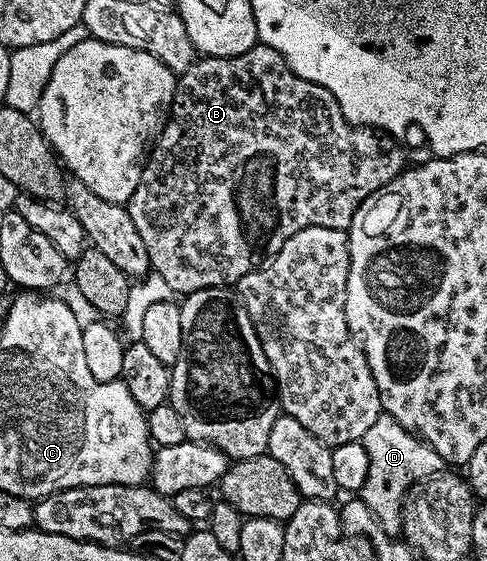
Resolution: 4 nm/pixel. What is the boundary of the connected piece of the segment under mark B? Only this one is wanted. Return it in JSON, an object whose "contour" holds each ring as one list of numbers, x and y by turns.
{"contour":[[258,42,241,56,204,56,197,59,190,70,179,73,168,121,151,149,142,178,126,207,130,218,134,218,134,226,142,237,142,243,146,246,146,254,152,263,151,271,165,279,173,293,187,294,207,288,227,288,239,285,241,278,260,267,269,254,282,250,284,243,298,234,298,230,306,230,309,226,347,230,362,202,404,171,404,155,405,149,398,143,395,135,352,124,342,114,330,90,314,82,306,82,306,78,298,78,298,74,294,74,290,66,286,66,286,58,282,58,278,50]]}

